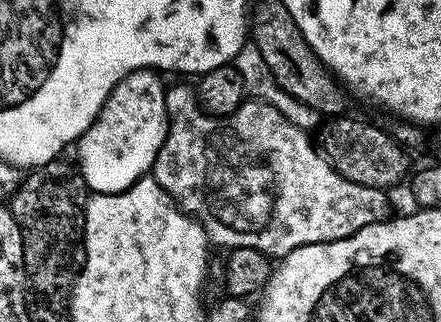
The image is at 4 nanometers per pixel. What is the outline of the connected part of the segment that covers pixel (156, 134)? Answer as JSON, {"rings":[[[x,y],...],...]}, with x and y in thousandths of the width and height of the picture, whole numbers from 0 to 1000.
{"rings":[[[317,211],[293,227],[277,255],[243,298],[243,314],[224,345],[224,363],[193,404],[193,416],[175,438],[179,497],[175,519],[188,540],[188,562],[197,568],[209,599],[281,596],[299,584],[324,547],[336,543],[351,519],[351,494],[370,447],[379,435],[383,394],[383,351],[379,345],[379,273],[370,261],[372,239],[358,220]]]}

